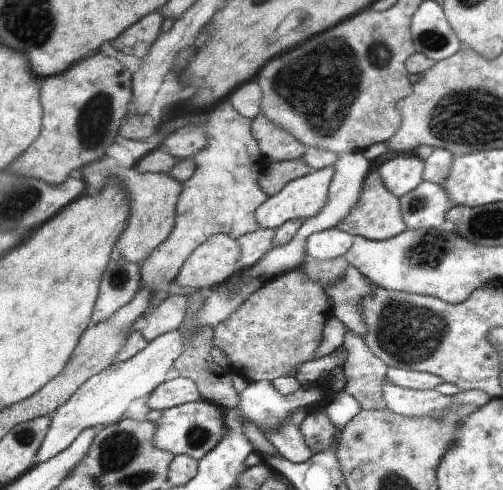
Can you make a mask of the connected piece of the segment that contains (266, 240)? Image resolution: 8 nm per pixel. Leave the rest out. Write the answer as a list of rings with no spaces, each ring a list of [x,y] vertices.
[[[258,228],[257,232],[247,233],[237,241],[241,245],[241,270],[258,263],[273,247],[275,230]]]

